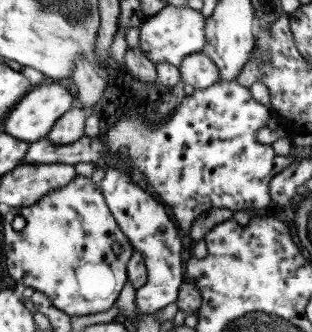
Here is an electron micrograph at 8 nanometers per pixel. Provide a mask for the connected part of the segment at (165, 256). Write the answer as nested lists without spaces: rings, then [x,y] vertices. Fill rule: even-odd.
[[[113,164],[105,165],[105,177],[101,179],[99,189],[122,239],[143,255],[147,283],[135,291],[136,313],[154,313],[174,303],[181,287],[181,264],[185,262],[189,244],[171,219],[167,207],[155,201],[141,185],[133,183],[127,171],[113,167]]]

